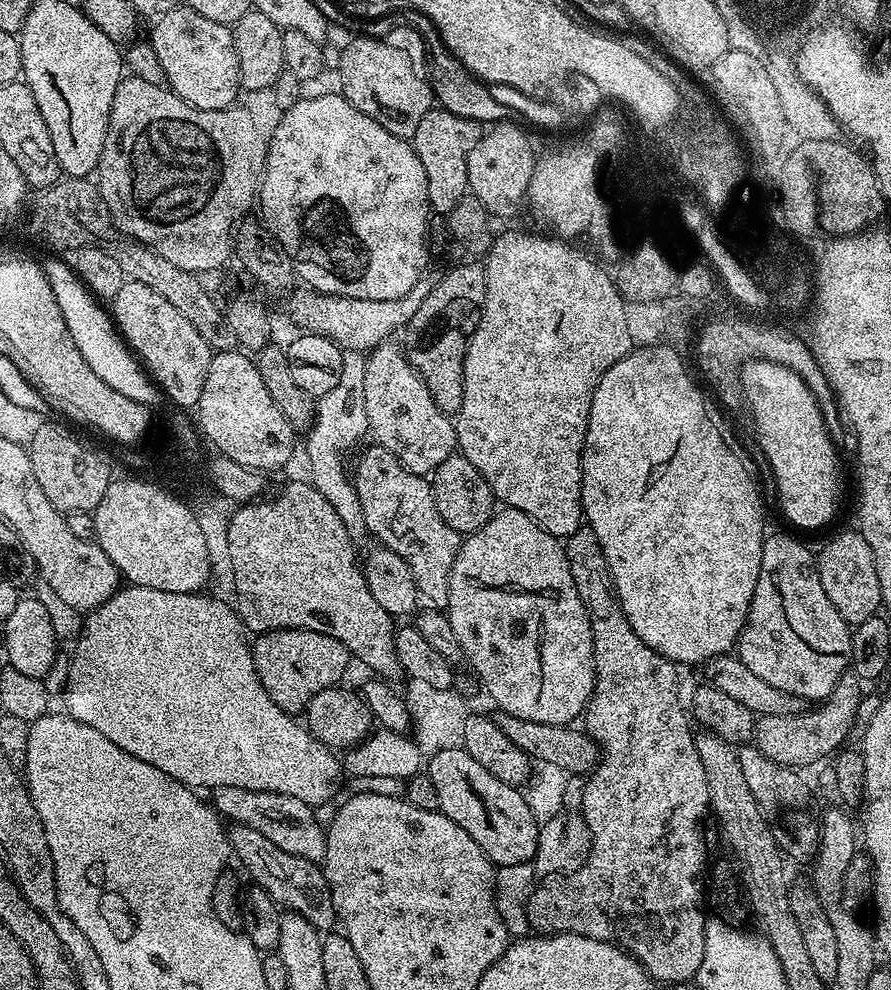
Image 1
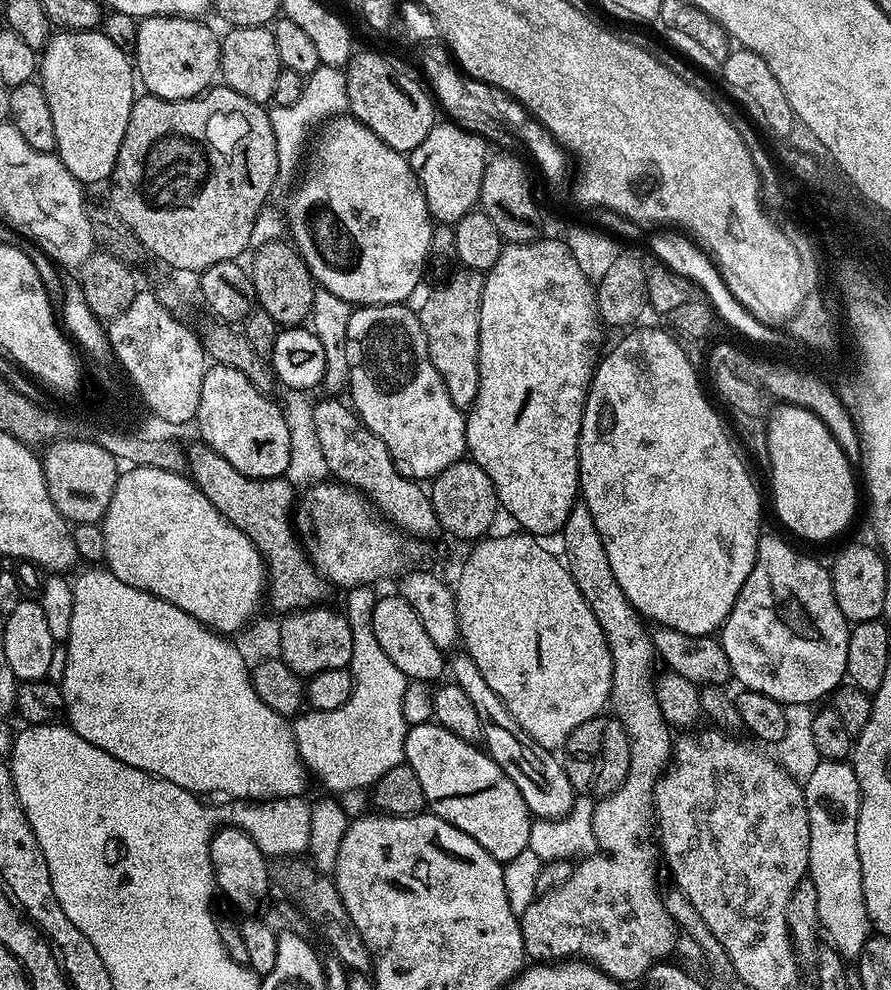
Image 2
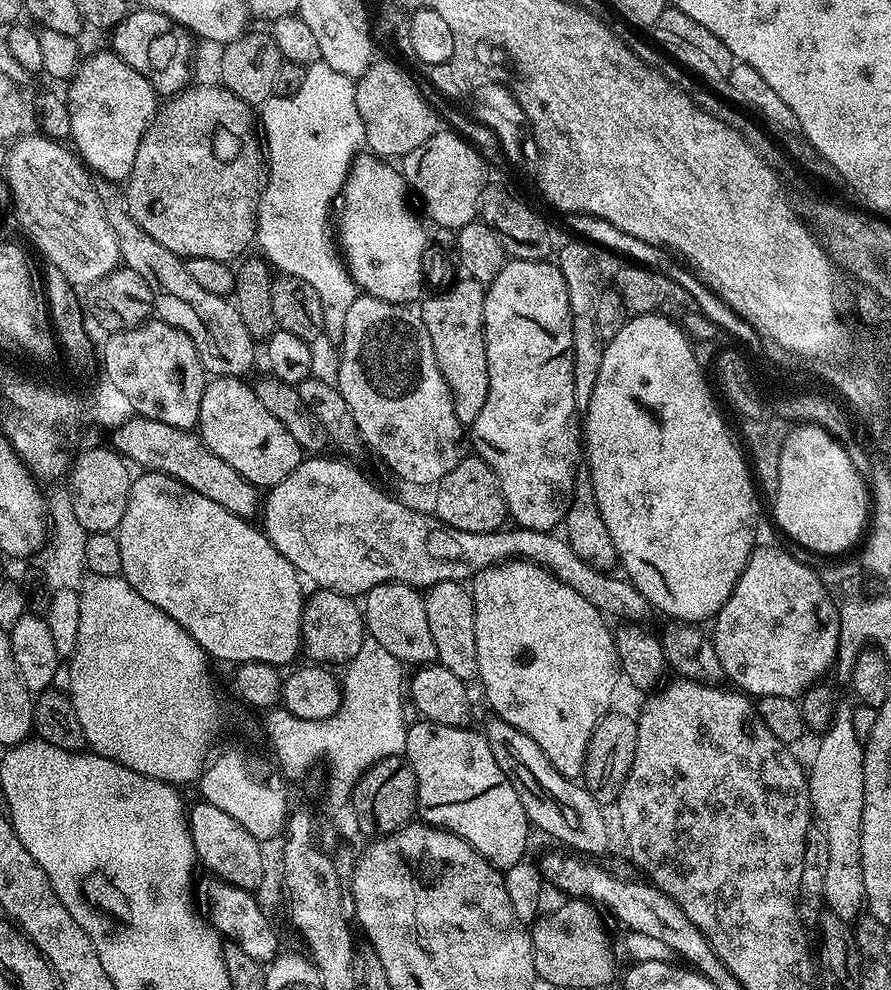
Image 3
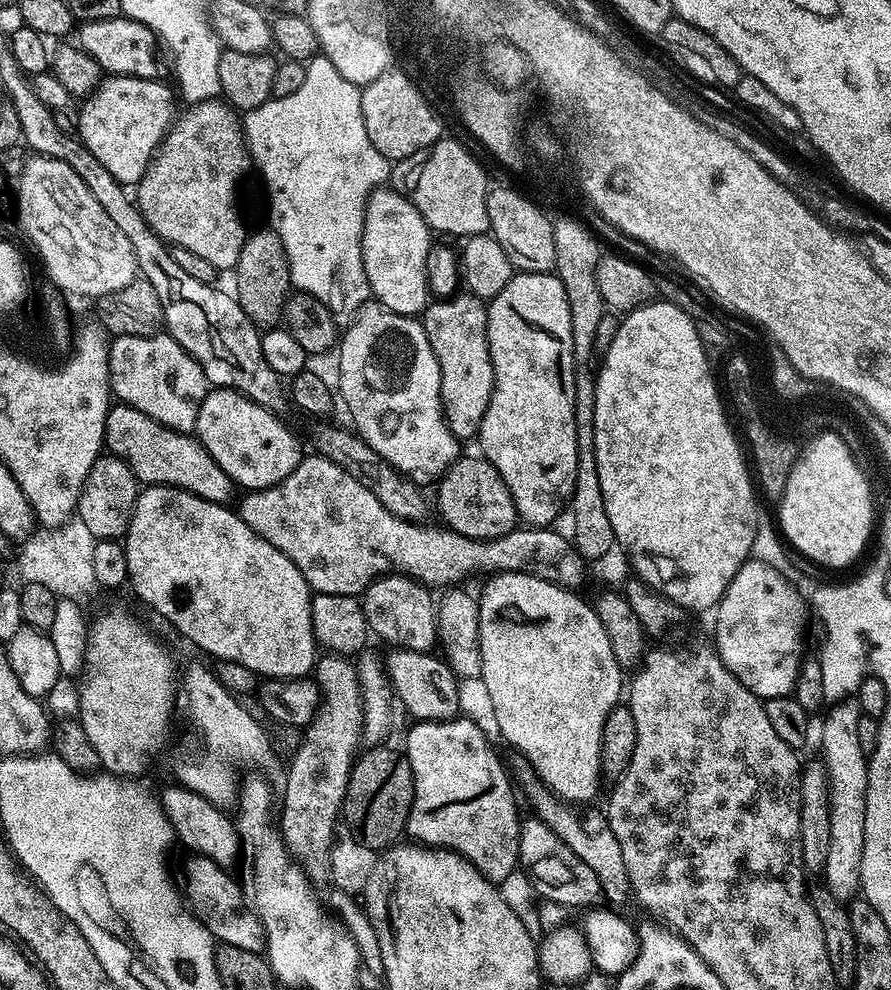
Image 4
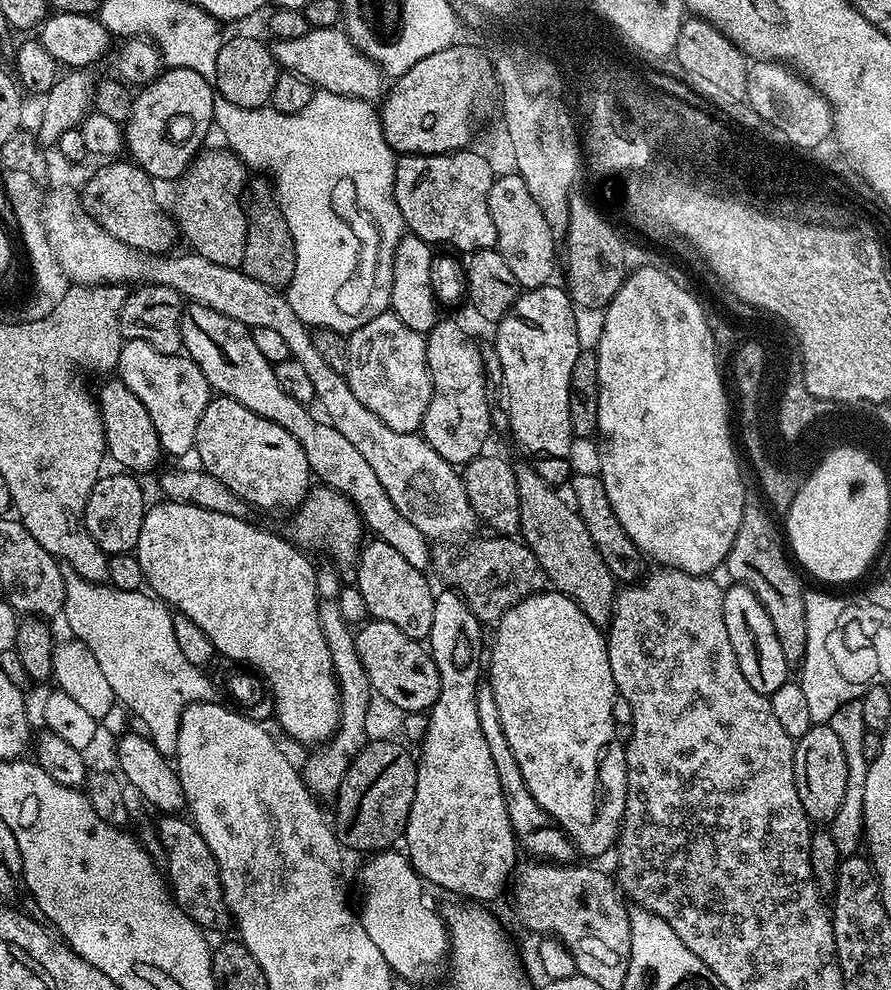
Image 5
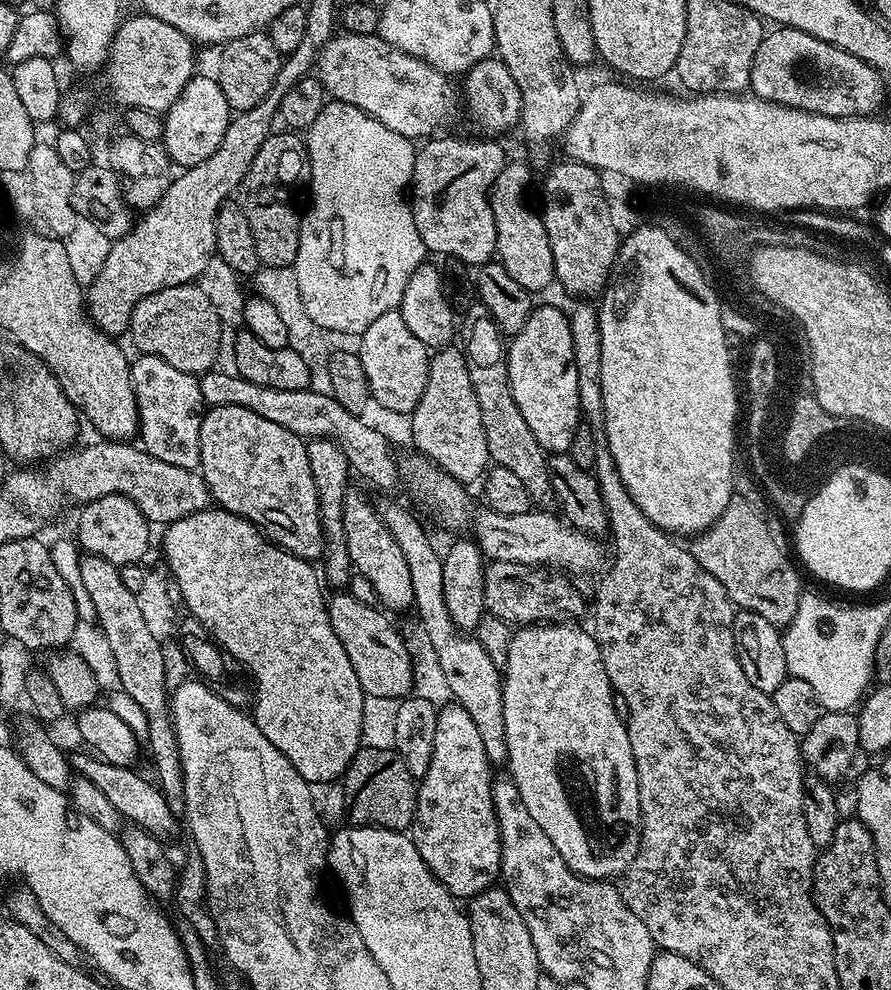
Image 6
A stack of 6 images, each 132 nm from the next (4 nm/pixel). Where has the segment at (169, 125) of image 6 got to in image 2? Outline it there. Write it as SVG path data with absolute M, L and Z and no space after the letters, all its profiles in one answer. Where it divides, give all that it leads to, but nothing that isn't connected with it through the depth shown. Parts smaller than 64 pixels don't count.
M60 30L42 49L38 83L44 89L46 102L50 102L50 115L54 118L55 155L81 185L107 181L130 122L130 110L138 99L129 53L114 46L103 31Z

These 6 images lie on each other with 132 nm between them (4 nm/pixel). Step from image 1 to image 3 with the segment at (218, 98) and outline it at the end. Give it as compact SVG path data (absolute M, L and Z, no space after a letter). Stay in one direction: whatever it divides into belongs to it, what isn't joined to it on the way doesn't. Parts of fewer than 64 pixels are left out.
M137 7L129 11L117 28L111 29L111 51L116 53L126 66L138 70L161 97L171 98L189 87L192 76L192 43L193 37L187 28L175 24L168 16L160 12L151 12L149 8Z

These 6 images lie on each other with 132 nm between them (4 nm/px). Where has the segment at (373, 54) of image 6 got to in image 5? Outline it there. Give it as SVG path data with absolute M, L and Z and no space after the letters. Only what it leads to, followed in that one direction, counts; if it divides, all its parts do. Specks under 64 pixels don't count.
M309 27L302 38L273 39L270 47L272 57L283 71L306 78L317 89L369 102L379 101L385 95L385 73L366 53L359 52L348 33L339 27Z

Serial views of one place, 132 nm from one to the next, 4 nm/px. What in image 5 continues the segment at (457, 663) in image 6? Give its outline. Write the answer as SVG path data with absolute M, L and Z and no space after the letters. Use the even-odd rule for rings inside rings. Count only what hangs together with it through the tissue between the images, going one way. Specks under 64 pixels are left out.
M192 302L183 309L180 318L180 342L188 359L195 362L198 370L202 370L213 393L242 402L246 410L254 410L254 414L294 434L298 446L302 446L306 454L306 462L313 477L323 487L343 492L356 507L367 531L375 539L394 546L394 550L398 550L398 554L402 554L410 566L424 570L431 565L430 542L422 530L413 526L400 513L398 506L390 502L390 494L386 494L382 482L378 482L374 469L368 465L366 458L362 458L362 453L343 434L338 434L332 424L325 422L319 415L311 416L308 413L309 405L294 402L294 398L290 398L290 394L278 386L275 367L269 360L262 358L262 353L254 343L251 328L210 306ZM481 683L476 689L478 702L478 722L482 725L482 735L490 745L490 754L494 757L494 770L498 770L498 786L502 786L502 798L506 802L506 814L510 814L510 826L514 830L519 847L524 848L532 858L539 858L553 864L570 864L577 859L578 853L567 834L559 828L554 818L534 802L534 794L530 794L530 786L526 786L526 778L522 778L522 770L518 770L518 762L514 758L514 750L510 750L510 742L506 742L506 730L502 730L502 718L498 718L498 702L494 702L491 683Z

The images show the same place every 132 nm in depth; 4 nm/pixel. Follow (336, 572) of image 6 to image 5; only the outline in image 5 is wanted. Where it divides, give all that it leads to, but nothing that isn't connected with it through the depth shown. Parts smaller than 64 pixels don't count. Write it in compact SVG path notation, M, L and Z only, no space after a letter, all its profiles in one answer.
M324 562L316 568L316 605L318 606L318 622L322 626L322 634L326 638L326 646L332 655L336 681L340 687L340 727L328 740L319 745L308 756L308 761L302 764L302 775L309 790L317 797L335 797L340 791L342 778L346 778L346 770L350 762L364 745L369 743L369 736L366 732L366 712L370 706L370 700L374 695L372 683L363 669L362 660L356 653L353 629L342 618L342 610L338 606L338 598L342 581L336 572L337 569L331 563Z

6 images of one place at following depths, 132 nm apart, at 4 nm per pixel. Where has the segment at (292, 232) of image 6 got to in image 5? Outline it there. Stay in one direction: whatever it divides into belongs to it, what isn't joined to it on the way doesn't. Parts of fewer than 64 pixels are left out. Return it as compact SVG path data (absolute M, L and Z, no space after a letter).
M256 178L260 180L251 181L250 196L252 192L253 204L250 203L246 208L248 217L248 225L246 226L246 254L242 271L252 279L257 279L270 289L284 290L290 281L294 278L294 266L296 265L296 244L292 241L292 235L288 229L288 223L284 217L284 211L280 209L280 205L274 195L274 188L267 179Z

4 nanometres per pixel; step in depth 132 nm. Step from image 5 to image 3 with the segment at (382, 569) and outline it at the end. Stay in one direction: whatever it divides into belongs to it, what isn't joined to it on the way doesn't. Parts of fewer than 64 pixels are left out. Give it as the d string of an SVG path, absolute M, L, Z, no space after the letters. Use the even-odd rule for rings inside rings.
M379 584L369 590L362 600L362 615L366 632L371 639L394 654L405 666L431 665L436 660L434 634L426 622L423 595L409 584ZM412 664L412 665L411 665Z

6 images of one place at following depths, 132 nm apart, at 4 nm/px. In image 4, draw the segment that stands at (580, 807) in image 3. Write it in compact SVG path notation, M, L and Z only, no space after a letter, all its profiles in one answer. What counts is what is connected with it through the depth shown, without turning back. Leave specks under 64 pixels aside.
M536 782L533 785L528 796L536 806L535 815L545 820L550 828L563 838L566 846L570 846L570 850L574 850L574 854L578 854L578 858L582 858L582 862L586 862L586 866L594 870L600 883L603 899L612 906L620 906L616 904L624 904L628 899L631 901L634 893L630 874L626 874L626 862L622 859L622 846L618 846L618 838L614 838L610 830L607 815L600 813L599 816L596 812L588 812L584 817L580 817L575 807L553 796L545 784Z

